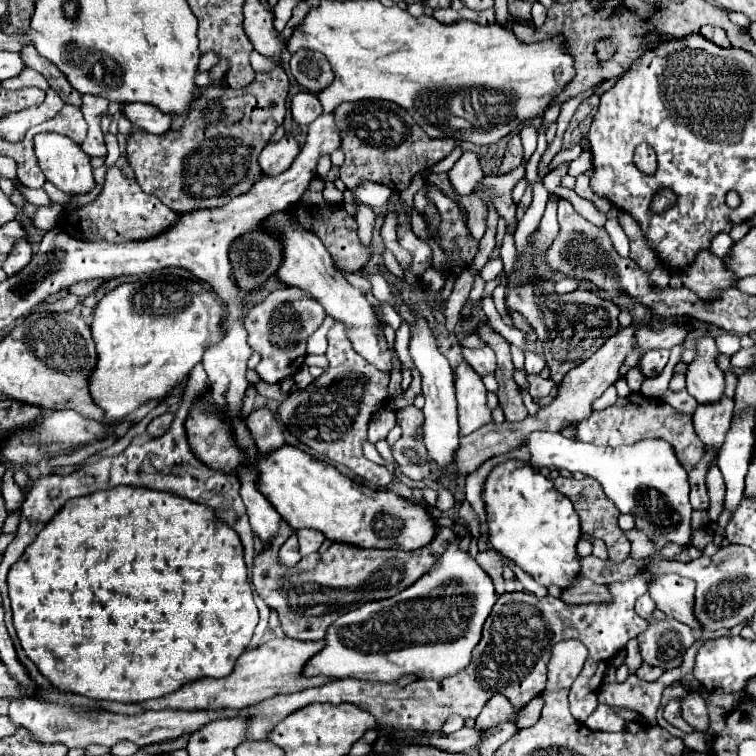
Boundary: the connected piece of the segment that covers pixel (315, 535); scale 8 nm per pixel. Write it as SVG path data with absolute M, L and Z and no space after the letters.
M299 530L297 538L299 538L299 552L301 552L301 556L317 552L319 546L323 544L323 540L325 540L325 536L319 530Z

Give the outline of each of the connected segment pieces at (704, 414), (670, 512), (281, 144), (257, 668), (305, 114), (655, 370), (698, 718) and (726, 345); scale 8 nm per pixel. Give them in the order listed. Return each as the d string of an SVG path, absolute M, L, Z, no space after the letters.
M721 396L717 404L699 404L693 412L693 424L697 436L703 440L703 444L713 446L715 450L725 440L725 434L729 430L729 422L733 416L733 398Z
M533 432L527 438L527 448L531 452L531 464L537 468L565 468L595 478L621 514L631 514L635 518L635 530L641 530L657 550L671 542L679 546L691 544L693 508L689 502L689 480L685 468L665 440L641 440L633 446L609 448L575 442L559 432Z
M283 136L281 140L269 142L263 148L259 156L259 166L265 172L265 176L277 176L293 164L299 152L301 152L299 142L293 136Z
M275 638L265 644L261 644L255 650L245 650L237 662L235 668L229 676L225 678L205 678L205 680L195 680L179 688L177 692L157 698L157 700L147 700L141 706L145 710L241 710L247 708L255 702L261 702L265 698L271 698L275 694L291 694L291 692L301 692L305 688L313 686L323 686L331 682L333 678L329 676L305 676L303 668L325 646L325 640L315 640L315 642L301 642L293 638Z
M299 92L291 98L291 116L301 126L311 124L321 112L321 102L311 92Z
M649 350L641 360L641 370L645 378L655 378L661 374L669 360L669 350Z
M687 692L681 698L681 716L687 724L691 724L697 732L705 732L709 728L709 716L705 700L697 692Z
M721 334L721 336L717 336L715 340L717 340L717 348L719 348L725 356L733 356L733 354L741 348L737 334Z

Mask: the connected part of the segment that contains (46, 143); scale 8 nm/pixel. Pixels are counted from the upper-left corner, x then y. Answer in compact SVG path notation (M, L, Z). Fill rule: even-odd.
M53 132L39 134L35 138L35 154L37 154L39 166L41 166L43 174L47 176L47 180L61 192L77 196L77 194L87 194L95 188L95 178L93 178L93 168L91 168L89 156L81 150L79 144L75 144L67 136L59 136Z

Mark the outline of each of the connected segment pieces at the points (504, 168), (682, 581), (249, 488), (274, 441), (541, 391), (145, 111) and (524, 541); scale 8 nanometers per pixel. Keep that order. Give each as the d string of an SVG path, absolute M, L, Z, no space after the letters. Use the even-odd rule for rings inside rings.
M513 134L513 138L509 140L509 146L507 146L507 152L505 152L505 158L501 162L501 168L497 174L507 174L511 172L513 168L517 168L519 164L523 162L523 148L521 148L521 138L519 134Z
M675 574L655 576L649 584L649 594L659 610L669 618L687 624L693 632L699 632L701 624L697 624L697 618L693 616L693 592L693 580Z
M239 472L239 480L241 480L241 498L247 506L251 528L253 532L257 532L261 542L267 544L279 530L279 524L283 520L279 512L269 504L269 500L265 500L261 492L257 492L257 472Z
M263 406L261 410L255 410L247 418L247 426L253 434L253 440L259 448L259 452L273 452L285 444L279 422L267 406Z
M527 374L527 382L529 382L529 394L533 398L543 398L551 392L551 388L557 386L553 380L545 380L545 378L535 376L535 374Z
M127 104L127 106L123 106L123 114L133 124L137 124L141 130L157 134L157 136L169 132L171 122L173 122L173 116L161 112L159 108L153 108L149 104Z
M507 460L489 474L483 500L487 506L489 542L501 556L513 560L541 586L549 588L555 584L561 590L573 586L579 576L579 516L571 500L557 492L549 478L525 462Z

